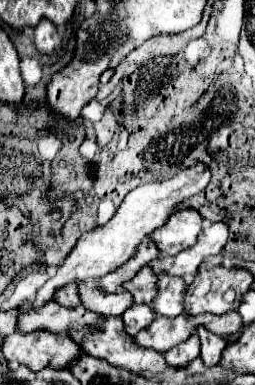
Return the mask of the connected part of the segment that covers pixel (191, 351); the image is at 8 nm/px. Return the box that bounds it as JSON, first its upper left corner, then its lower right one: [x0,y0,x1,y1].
[164,331,200,369]

